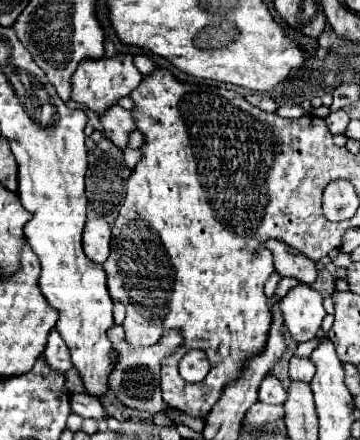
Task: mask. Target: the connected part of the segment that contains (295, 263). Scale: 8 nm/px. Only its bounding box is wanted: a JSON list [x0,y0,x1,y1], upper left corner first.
[266,241,318,285]

